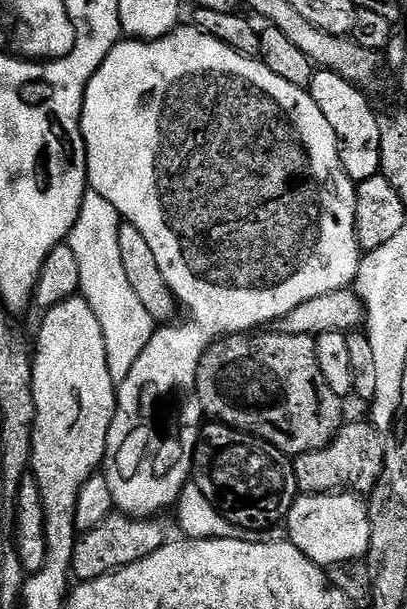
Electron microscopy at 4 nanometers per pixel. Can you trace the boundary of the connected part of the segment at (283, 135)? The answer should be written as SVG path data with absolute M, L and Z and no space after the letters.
M194 26L174 28L168 36L159 40L123 38L113 46L113 50L109 50L105 62L101 62L85 90L83 140L87 143L87 183L90 191L105 198L105 202L117 209L126 223L141 230L145 242L149 242L149 247L157 257L157 266L161 266L161 278L165 278L176 301L182 307L184 304L191 315L188 324L175 322L155 331L149 346L141 350L141 358L133 362L133 370L129 370L124 380L118 381L115 413L109 426L109 438L101 465L101 475L109 482L109 490L113 490L113 502L118 511L124 516L155 518L163 514L159 512L165 511L171 503L174 505L180 499L183 489L188 487L193 476L199 429L205 423L195 383L197 366L208 348L217 338L262 329L259 327L270 320L271 323L278 322L283 316L297 310L301 302L309 302L309 298L317 298L319 294L329 294L333 290L354 285L361 261L361 249L355 229L357 184L343 168L339 157L339 139L333 126L329 126L325 114L321 114L321 106L313 102L307 88L298 88L293 86L293 82L285 82L285 78L277 78L277 74L273 74L273 70L269 70L269 66L265 66L262 60L237 54L237 50L225 46L225 42L209 38L209 34Z

